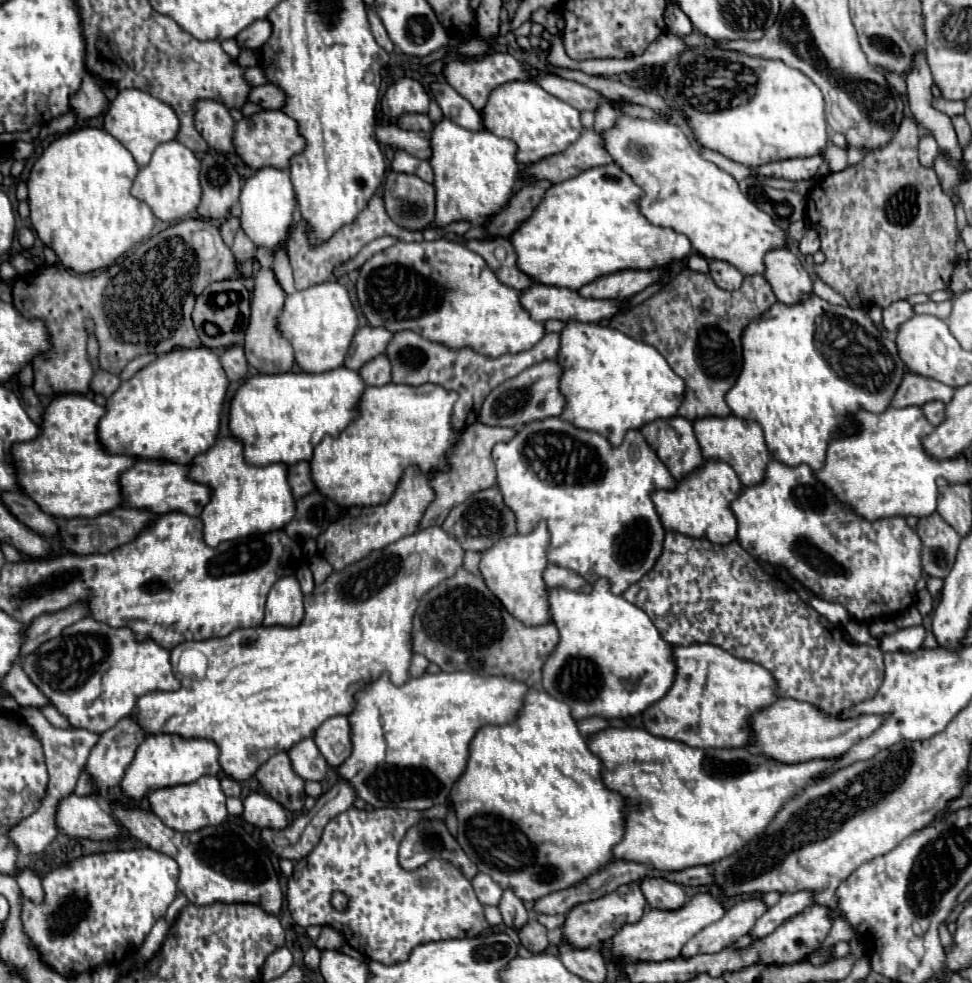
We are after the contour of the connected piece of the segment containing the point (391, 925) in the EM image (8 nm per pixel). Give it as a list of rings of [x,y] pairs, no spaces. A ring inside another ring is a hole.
[[[433,805],[425,811],[409,811],[409,809],[347,809],[333,817],[325,829],[321,843],[299,863],[295,863],[293,875],[287,881],[287,909],[293,921],[301,927],[309,925],[331,925],[335,927],[347,941],[349,947],[357,949],[367,959],[391,965],[393,961],[405,961],[409,953],[429,941],[445,941],[445,939],[473,939],[479,937],[489,925],[483,915],[483,905],[479,903],[471,881],[449,861],[433,859],[415,871],[405,871],[397,863],[397,849],[403,841],[407,829],[411,829],[417,821],[423,819],[439,819],[443,821],[447,815],[445,805]],[[333,891],[343,891],[349,897],[349,907],[339,913],[331,907],[329,899]]]

